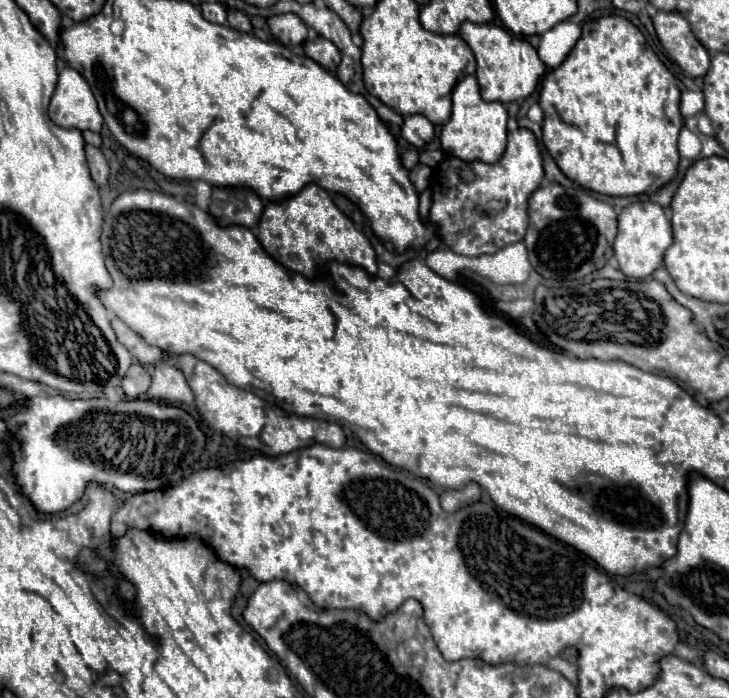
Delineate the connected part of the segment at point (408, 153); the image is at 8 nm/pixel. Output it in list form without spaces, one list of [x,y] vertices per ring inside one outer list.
[[[416,148],[404,150],[402,156],[400,156],[400,160],[402,160],[402,164],[404,164],[406,170],[412,170],[412,168],[418,164],[418,150],[416,150]]]

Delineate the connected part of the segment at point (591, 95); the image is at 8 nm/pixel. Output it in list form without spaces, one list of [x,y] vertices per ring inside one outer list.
[[[604,16],[598,20],[590,22],[590,28],[580,36],[580,40],[576,42],[576,46],[572,48],[572,52],[566,56],[566,60],[558,66],[552,68],[540,86],[540,100],[538,100],[540,108],[544,110],[544,124],[542,124],[542,132],[544,132],[544,146],[550,152],[550,156],[554,158],[554,162],[558,164],[558,168],[576,184],[600,192],[600,194],[608,194],[608,196],[634,196],[634,194],[654,194],[658,188],[662,188],[666,182],[670,182],[676,174],[678,168],[678,148],[676,148],[676,138],[678,132],[682,128],[682,114],[678,110],[680,104],[680,90],[676,86],[676,78],[672,76],[672,72],[658,60],[658,56],[648,48],[642,32],[626,18],[622,16]]]

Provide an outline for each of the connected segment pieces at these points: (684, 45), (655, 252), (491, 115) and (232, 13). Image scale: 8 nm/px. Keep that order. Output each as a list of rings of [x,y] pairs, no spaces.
[[[658,12],[654,18],[658,40],[666,48],[668,56],[684,70],[686,76],[704,76],[710,66],[706,48],[690,30],[690,22],[678,12]]]
[[[648,200],[634,202],[620,212],[618,234],[616,234],[612,250],[620,264],[620,270],[628,278],[636,278],[636,280],[648,278],[662,264],[662,256],[670,244],[672,244],[672,226],[660,204],[648,202]]]
[[[466,76],[456,84],[452,92],[452,116],[440,132],[440,144],[444,152],[460,160],[482,160],[486,164],[494,164],[506,150],[506,120],[508,112],[504,104],[482,100],[476,76]]]
[[[228,10],[228,26],[238,30],[238,32],[246,32],[252,34],[252,24],[248,20],[248,16],[240,10]]]

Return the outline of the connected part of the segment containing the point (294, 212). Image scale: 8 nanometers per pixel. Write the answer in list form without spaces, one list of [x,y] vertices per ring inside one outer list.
[[[308,184],[286,200],[268,202],[258,222],[258,240],[274,260],[282,258],[278,260],[282,266],[308,278],[314,274],[316,264],[328,260],[362,266],[370,274],[376,274],[376,254],[370,240],[356,230],[354,222],[336,208],[328,192],[316,184]]]

